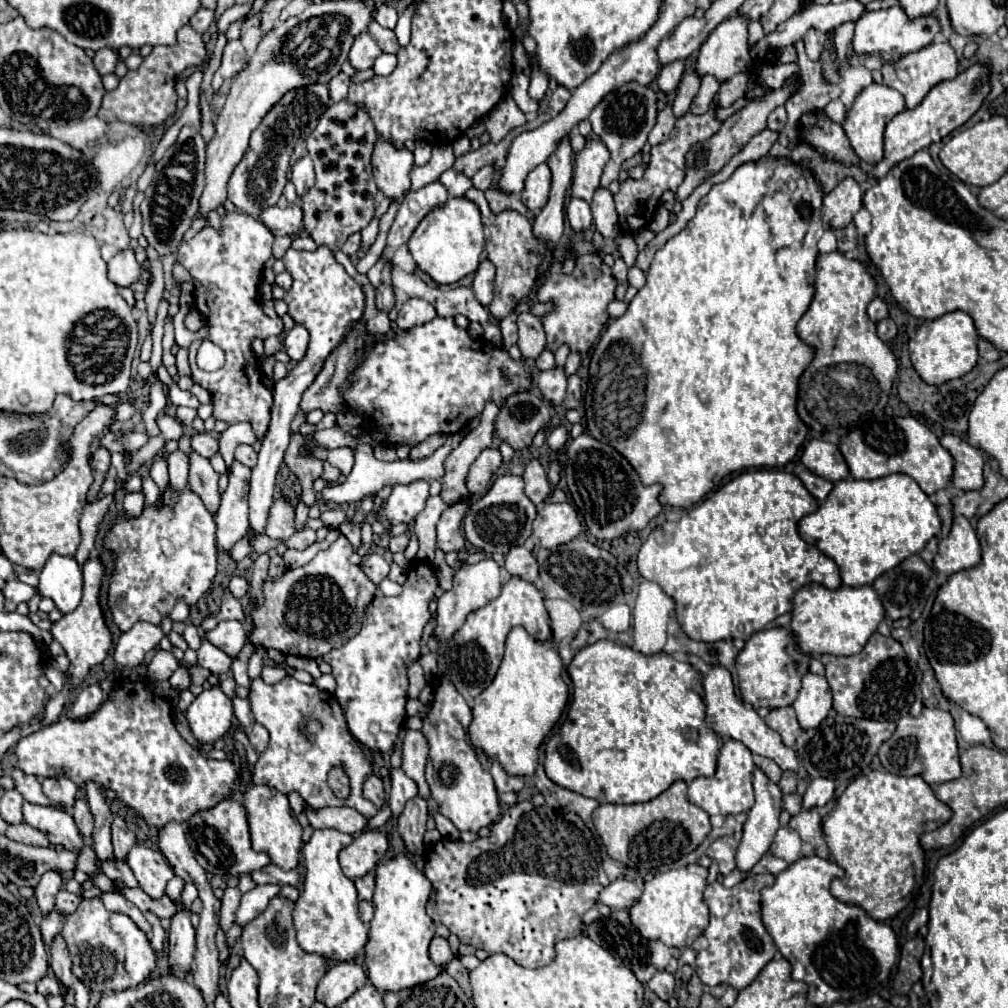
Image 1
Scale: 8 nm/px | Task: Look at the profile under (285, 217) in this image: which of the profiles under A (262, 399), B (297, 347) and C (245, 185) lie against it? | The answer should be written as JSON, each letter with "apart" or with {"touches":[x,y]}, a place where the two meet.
{"A":{"touches":[266,226]},"B":"apart","C":{"touches":[266,209]}}

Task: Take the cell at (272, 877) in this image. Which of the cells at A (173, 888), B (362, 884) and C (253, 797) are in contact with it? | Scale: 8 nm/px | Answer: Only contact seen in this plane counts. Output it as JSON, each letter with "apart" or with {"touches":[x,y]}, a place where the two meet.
{"A":"apart","B":"apart","C":{"touches":[281,867]}}

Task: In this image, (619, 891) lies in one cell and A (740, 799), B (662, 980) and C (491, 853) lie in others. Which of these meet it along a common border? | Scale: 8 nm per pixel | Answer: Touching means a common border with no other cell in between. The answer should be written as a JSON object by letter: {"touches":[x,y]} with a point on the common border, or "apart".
{"A":"apart","B":"apart","C":{"touches":[601,890]}}

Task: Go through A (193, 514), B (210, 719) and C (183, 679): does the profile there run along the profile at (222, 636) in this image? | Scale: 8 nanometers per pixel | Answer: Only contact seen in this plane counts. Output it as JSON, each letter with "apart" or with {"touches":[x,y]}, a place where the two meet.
{"A":"apart","B":"apart","C":"apart"}

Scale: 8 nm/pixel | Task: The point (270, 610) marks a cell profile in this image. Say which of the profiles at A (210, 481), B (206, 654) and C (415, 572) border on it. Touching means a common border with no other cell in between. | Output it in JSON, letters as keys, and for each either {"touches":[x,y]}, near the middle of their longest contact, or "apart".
{"A":"apart","B":"apart","C":{"touches":[357,632]}}

